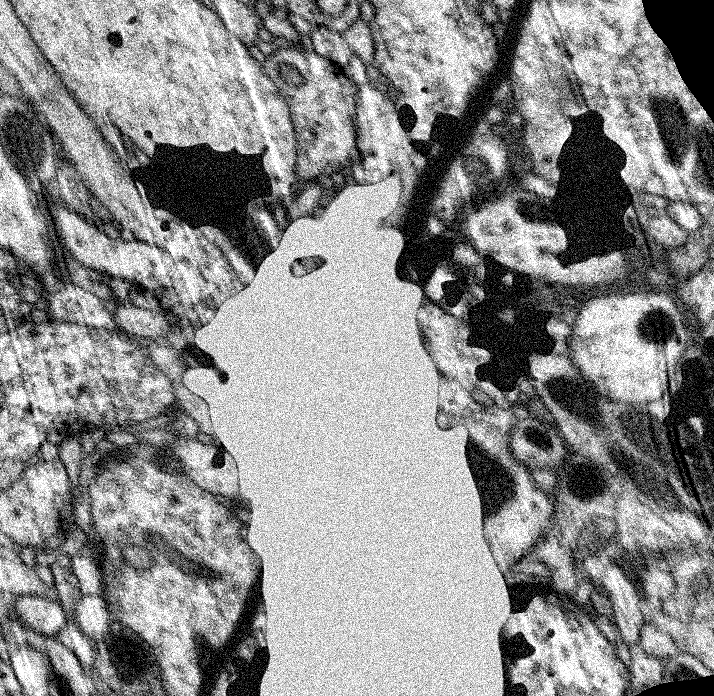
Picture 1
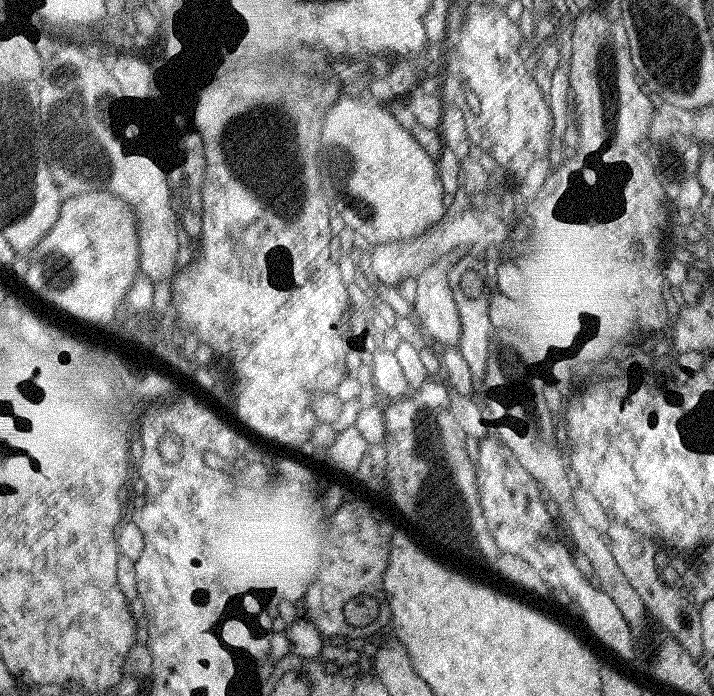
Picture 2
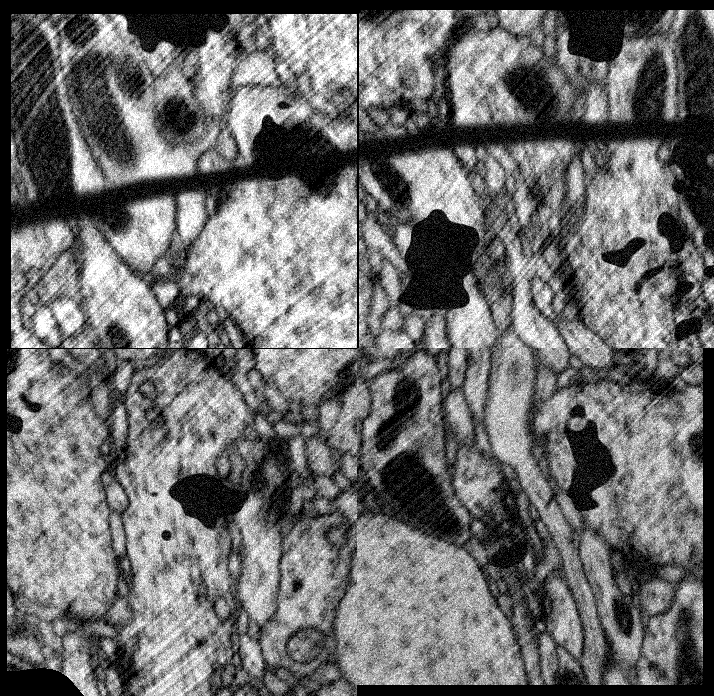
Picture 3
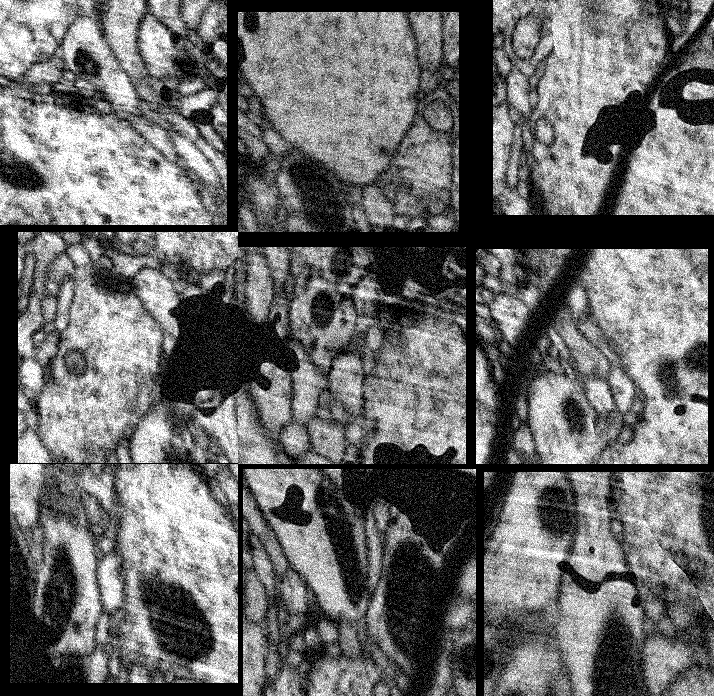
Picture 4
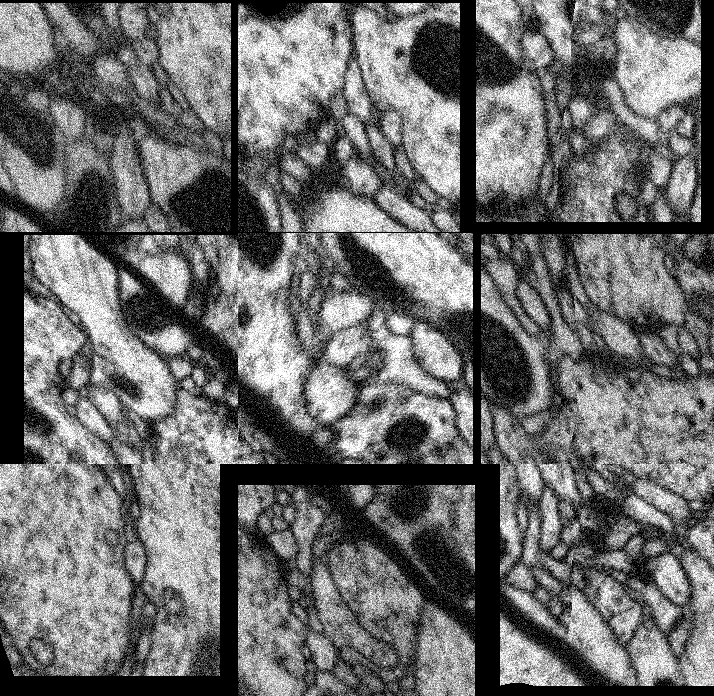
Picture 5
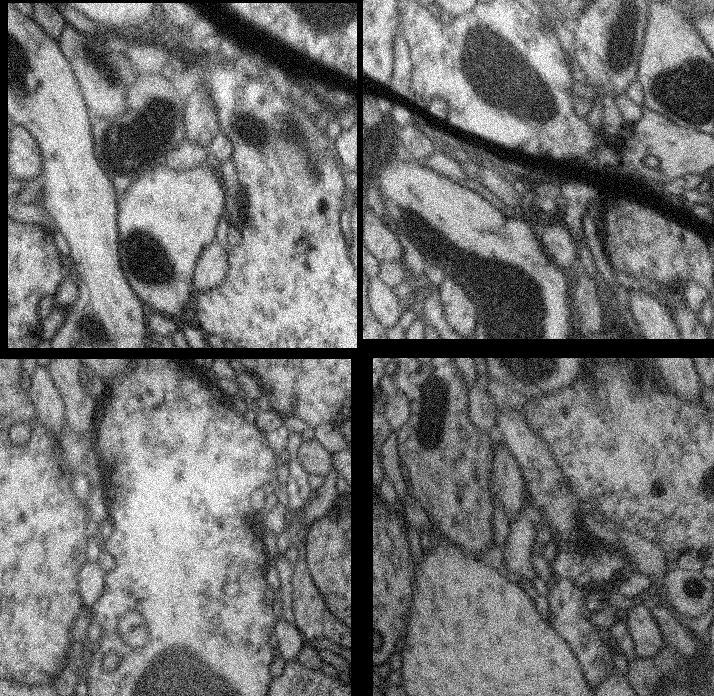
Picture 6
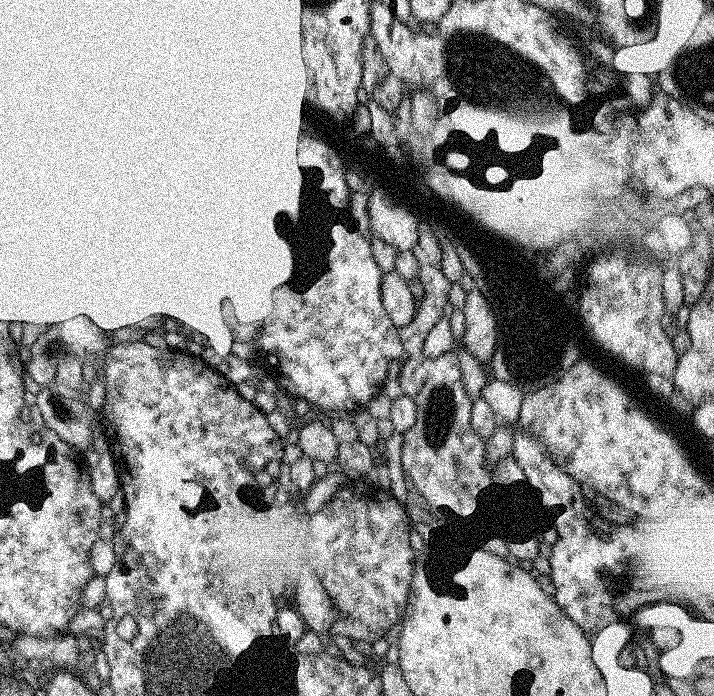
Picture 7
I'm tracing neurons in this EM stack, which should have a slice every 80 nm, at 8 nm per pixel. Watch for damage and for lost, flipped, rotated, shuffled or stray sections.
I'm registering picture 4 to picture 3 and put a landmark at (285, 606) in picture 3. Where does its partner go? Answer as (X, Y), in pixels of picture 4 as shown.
(451, 154)

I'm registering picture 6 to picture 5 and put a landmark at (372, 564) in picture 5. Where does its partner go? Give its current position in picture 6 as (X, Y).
(343, 545)

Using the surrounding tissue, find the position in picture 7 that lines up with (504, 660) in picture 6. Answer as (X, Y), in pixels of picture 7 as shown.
(511, 638)

